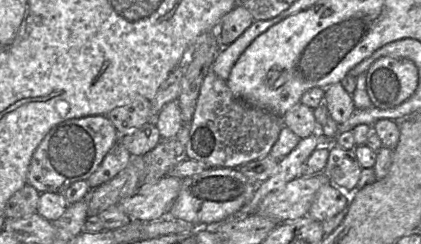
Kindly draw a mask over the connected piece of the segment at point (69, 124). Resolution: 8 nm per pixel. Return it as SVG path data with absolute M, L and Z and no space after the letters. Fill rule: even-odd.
M89 115L66 120L49 130L34 151L27 175L28 185L40 194L63 194L73 183L88 178L98 169L120 133L106 115Z

